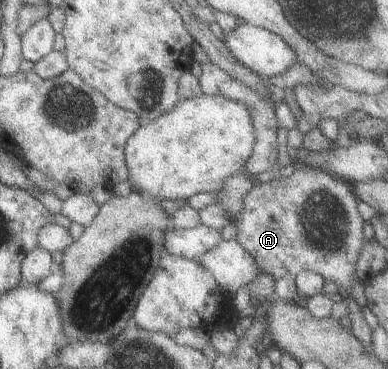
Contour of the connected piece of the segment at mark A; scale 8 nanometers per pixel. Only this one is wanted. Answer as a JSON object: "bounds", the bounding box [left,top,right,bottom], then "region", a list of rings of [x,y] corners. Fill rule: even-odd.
{"bounds":[231,169,365,294],"region":[[[312,169],[311,179],[291,179],[290,174],[287,176],[283,179],[275,177],[248,189],[242,197],[241,209],[231,219],[236,231],[234,239],[255,260],[261,274],[275,279],[282,276],[294,278],[300,271],[315,272],[324,281],[333,281],[337,293],[346,294],[345,289],[353,285],[358,251],[365,240],[359,201],[347,181],[323,170]]]}

